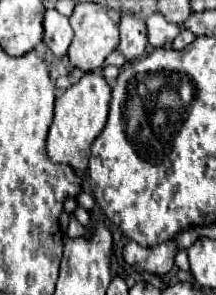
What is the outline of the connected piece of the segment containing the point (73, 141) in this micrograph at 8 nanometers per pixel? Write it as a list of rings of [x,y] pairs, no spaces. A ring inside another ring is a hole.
[[[84,73],[84,77],[68,87],[58,99],[54,107],[54,121],[48,131],[46,151],[54,163],[66,163],[74,167],[74,171],[82,173],[88,169],[90,159],[90,143],[102,133],[102,127],[108,119],[108,105],[110,105],[110,85],[106,83],[104,75],[100,73]]]

